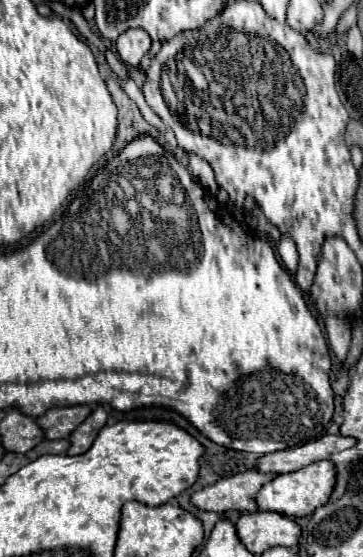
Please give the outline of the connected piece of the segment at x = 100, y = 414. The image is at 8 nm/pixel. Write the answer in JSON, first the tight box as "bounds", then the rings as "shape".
{"bounds":[69,407,107,455],"shape":[[[95,407],[93,413],[71,433],[69,437],[69,455],[83,455],[95,441],[97,433],[101,431],[101,427],[107,423],[107,413],[103,407]]]}

